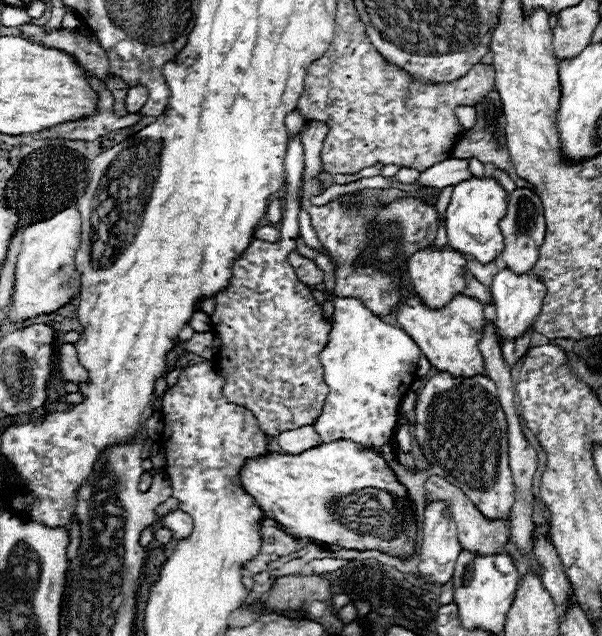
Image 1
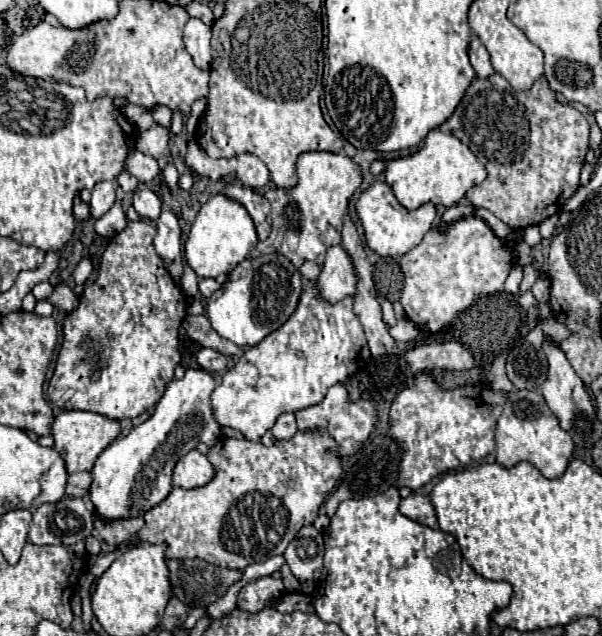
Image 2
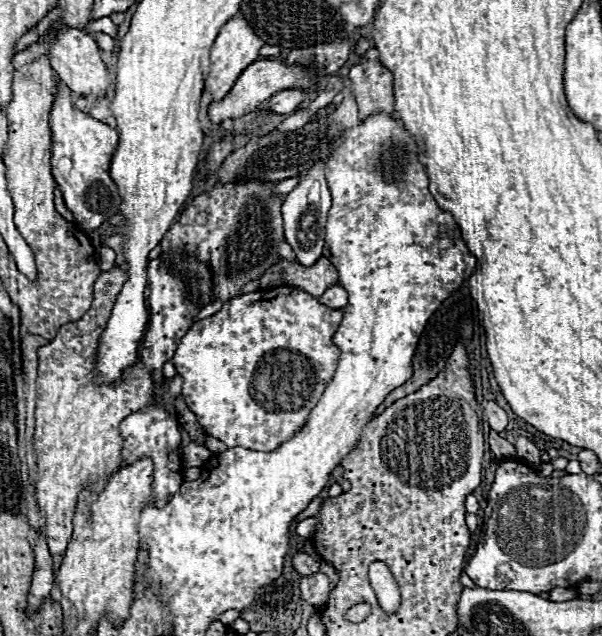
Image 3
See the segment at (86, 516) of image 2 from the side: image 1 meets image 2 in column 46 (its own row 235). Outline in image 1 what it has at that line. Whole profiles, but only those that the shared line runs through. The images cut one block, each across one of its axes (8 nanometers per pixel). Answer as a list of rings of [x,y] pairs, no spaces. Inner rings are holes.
[[[516,188],[514,192],[508,194],[508,212],[500,220],[500,228],[504,234],[504,250],[500,252],[498,258],[514,274],[530,272],[540,258],[538,250],[544,244],[544,234],[546,234],[546,218],[544,218],[542,200],[528,188]]]

